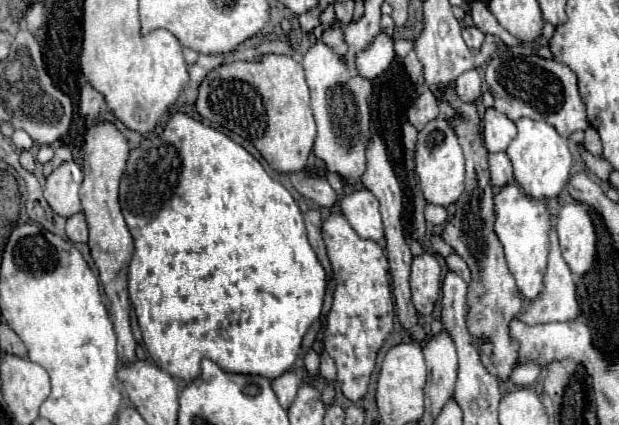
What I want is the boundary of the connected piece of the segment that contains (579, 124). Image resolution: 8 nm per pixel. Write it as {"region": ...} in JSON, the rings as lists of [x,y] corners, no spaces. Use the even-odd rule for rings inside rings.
{"region":[[[508,52],[496,54],[486,66],[486,82],[494,96],[494,108],[506,114],[512,122],[520,118],[532,118],[548,122],[556,128],[558,134],[570,136],[576,130],[586,130],[586,106],[580,100],[576,74],[556,62],[540,56],[512,56]]]}

